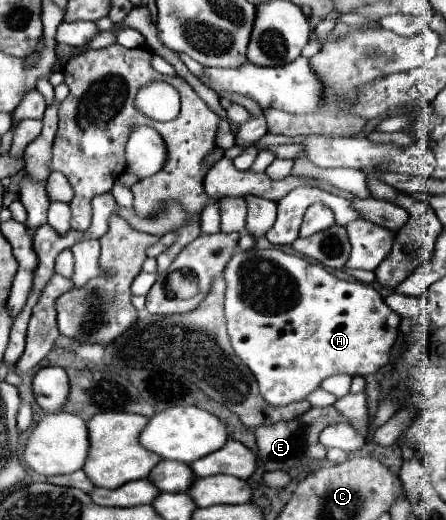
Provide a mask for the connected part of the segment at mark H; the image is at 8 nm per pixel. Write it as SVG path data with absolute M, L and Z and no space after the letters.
M271 247L271 249L251 249L251 251L241 251L237 249L235 255L231 257L231 263L227 263L227 273L223 273L223 279L227 283L227 291L225 291L225 317L227 317L227 331L229 331L229 337L231 337L231 345L237 353L237 357L253 371L257 383L259 383L259 391L261 391L261 397L271 405L271 407L285 407L289 403L295 403L295 401L303 401L311 391L315 391L329 375L337 375L337 373L345 373L345 375L361 375L361 377L367 377L367 375L373 375L373 373L379 373L389 361L391 361L391 349L397 341L397 333L399 333L399 321L401 317L391 311L383 297L379 295L377 289L373 289L371 285L367 283L361 283L361 281L345 281L345 279L339 279L335 277L333 273L329 273L323 265L315 265L315 263L307 263L303 257L297 257L297 255L287 255L283 253L281 249L277 247Z

